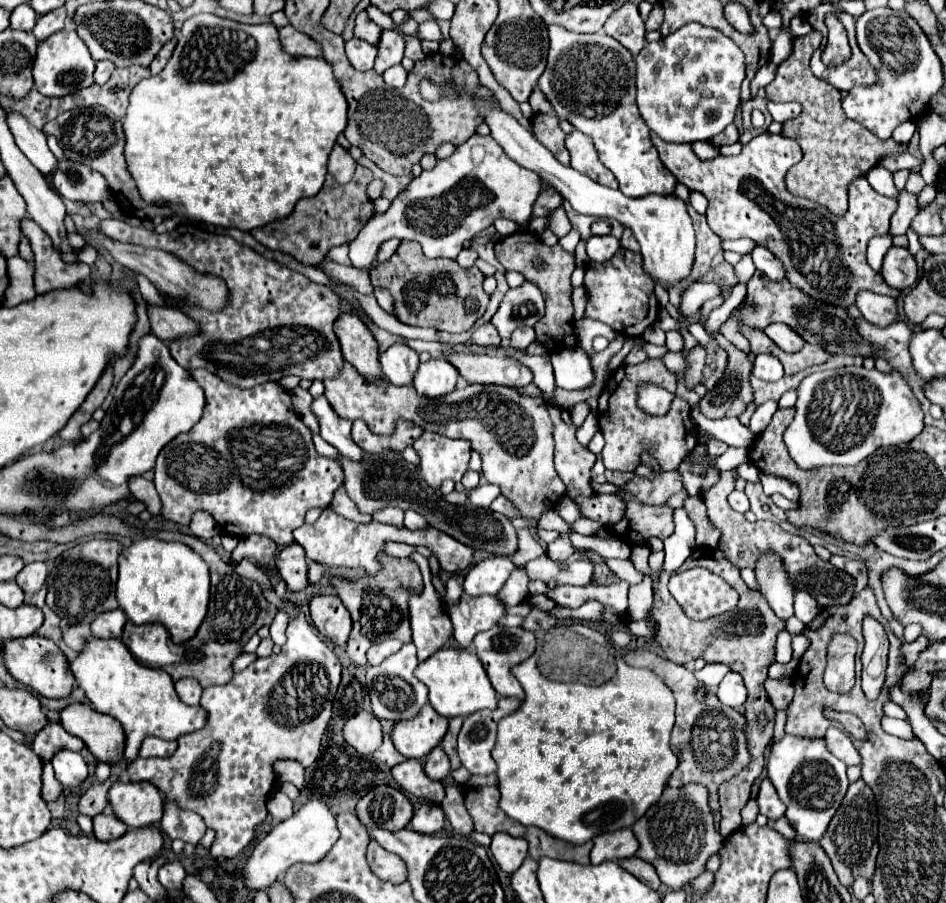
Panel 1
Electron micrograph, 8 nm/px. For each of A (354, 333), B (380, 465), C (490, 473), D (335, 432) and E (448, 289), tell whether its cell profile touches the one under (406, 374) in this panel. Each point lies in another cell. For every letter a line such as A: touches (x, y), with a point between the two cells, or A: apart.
A: touches (381, 366)
B: apart
C: touches (395, 384)
D: apart
E: apart

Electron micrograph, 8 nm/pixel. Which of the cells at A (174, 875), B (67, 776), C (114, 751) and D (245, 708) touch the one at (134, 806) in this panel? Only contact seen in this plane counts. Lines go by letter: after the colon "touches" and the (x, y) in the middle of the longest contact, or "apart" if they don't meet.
A: apart
B: apart
C: apart
D: touches (151, 784)

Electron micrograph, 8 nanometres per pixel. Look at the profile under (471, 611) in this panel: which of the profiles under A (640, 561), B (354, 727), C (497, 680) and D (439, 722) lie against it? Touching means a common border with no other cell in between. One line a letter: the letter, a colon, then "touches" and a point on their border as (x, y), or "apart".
A: apart
B: apart
C: touches (480, 632)
D: apart

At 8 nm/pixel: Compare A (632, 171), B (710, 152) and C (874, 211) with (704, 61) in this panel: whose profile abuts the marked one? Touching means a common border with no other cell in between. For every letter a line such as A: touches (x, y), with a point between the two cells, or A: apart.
A: touches (636, 97)
B: touches (701, 140)
C: touches (669, 141)

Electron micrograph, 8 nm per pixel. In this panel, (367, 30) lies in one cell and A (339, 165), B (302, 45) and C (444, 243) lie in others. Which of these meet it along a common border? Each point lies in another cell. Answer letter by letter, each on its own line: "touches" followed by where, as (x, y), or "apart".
A: apart
B: apart
C: apart

